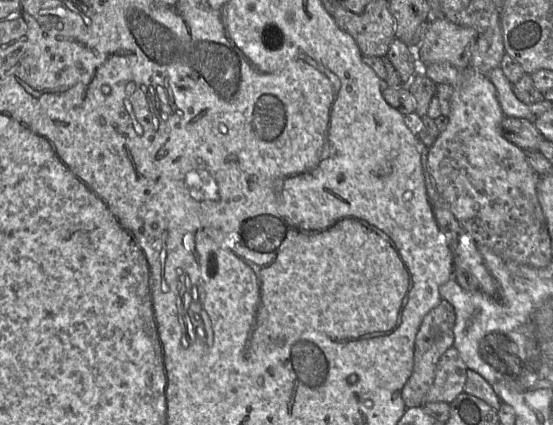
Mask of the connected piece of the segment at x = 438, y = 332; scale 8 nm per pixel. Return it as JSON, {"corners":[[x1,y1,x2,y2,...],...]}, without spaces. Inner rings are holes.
{"corners":[[442,299,424,317,416,334,413,370,402,389,402,398,406,408,424,406,424,397,435,380,436,366,440,357,454,343,455,310,452,304]]}

